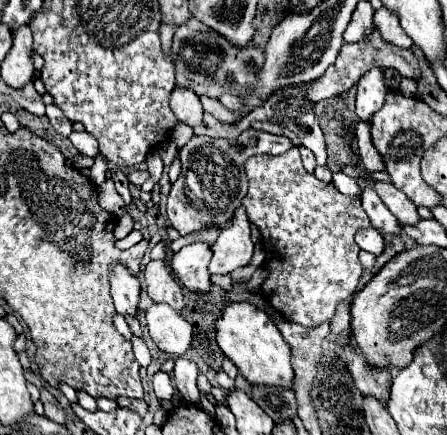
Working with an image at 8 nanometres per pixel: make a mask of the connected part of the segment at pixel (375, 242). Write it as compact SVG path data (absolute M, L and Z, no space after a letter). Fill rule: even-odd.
M365 228L365 230L359 230L355 234L355 242L359 244L361 250L367 250L375 256L379 256L383 252L383 236L379 236L379 232L375 232L375 228Z

